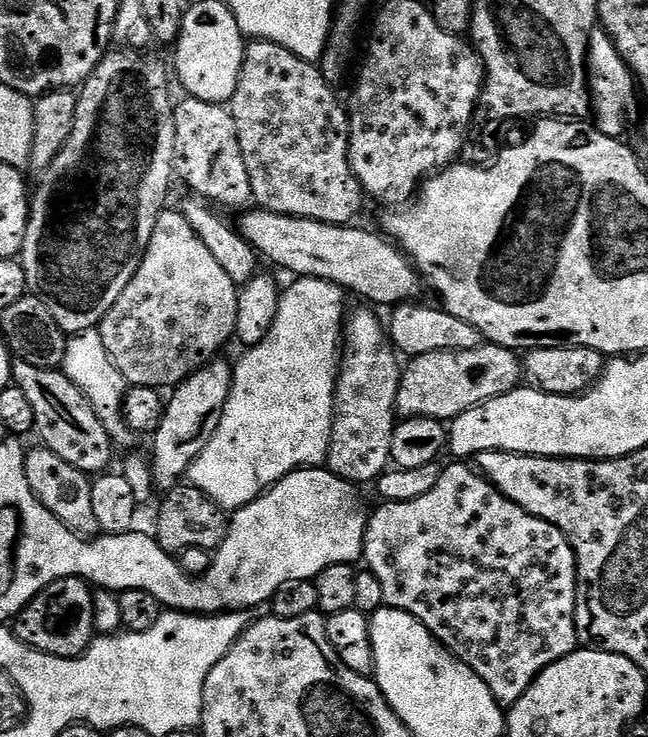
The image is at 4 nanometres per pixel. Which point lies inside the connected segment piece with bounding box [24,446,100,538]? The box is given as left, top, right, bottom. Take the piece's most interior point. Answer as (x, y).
(64, 490)

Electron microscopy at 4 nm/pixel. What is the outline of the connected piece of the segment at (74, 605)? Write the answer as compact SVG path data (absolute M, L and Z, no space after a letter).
M78 576L56 580L43 588L26 607L14 617L14 631L23 644L51 656L81 656L97 635L94 626L93 589Z

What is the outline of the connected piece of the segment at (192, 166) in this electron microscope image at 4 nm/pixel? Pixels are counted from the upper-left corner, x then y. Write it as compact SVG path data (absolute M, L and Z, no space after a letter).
M184 98L181 104L179 101L175 105L172 117L174 118L174 130L176 131L175 175L179 179L181 176L196 191L193 193L205 202L211 202L213 205L221 204L221 206L216 205L221 209L247 209L253 203L252 191L250 190L250 174L246 174L246 162L242 158L242 146L231 111L222 104L211 104L210 102Z

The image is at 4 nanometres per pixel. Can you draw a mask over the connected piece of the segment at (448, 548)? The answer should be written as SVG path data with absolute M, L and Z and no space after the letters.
M452 462L452 464L441 471L440 476L437 478L437 484L432 490L426 492L420 498L414 498L413 501L394 501L392 503L381 503L381 508L376 513L369 515L366 520L366 527L364 529L364 554L362 557L367 571L372 572L374 578L378 580L382 586L383 603L390 608L397 608L403 612L409 612L414 618L421 620L426 626L426 630L430 630L430 634L434 639L443 644L445 648L450 649L457 658L462 661L466 666L470 666L470 670L474 670L474 674L478 674L478 678L482 678L482 682L486 682L486 686L490 686L490 694L494 694L494 698L501 706L511 706L518 702L518 698L522 698L522 694L526 694L526 690L536 681L536 676L544 668L549 668L554 662L558 662L562 657L568 656L570 653L577 651L578 641L576 639L576 555L570 546L570 542L562 534L562 530L558 530L550 522L546 522L542 518L538 518L534 514L530 514L526 510L522 510L522 506L518 506L514 502L510 502L510 498L506 498L501 492L491 484L490 481L484 479L475 467L469 466L464 462Z

